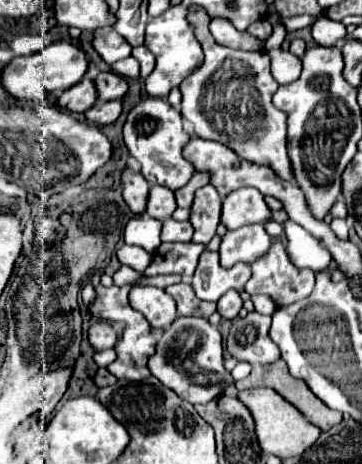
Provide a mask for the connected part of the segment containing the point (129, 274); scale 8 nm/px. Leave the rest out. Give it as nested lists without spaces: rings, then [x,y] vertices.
[[[121,266],[115,274],[113,274],[113,280],[117,286],[123,286],[123,284],[131,284],[135,278],[139,278],[141,272],[133,270],[131,266]]]

